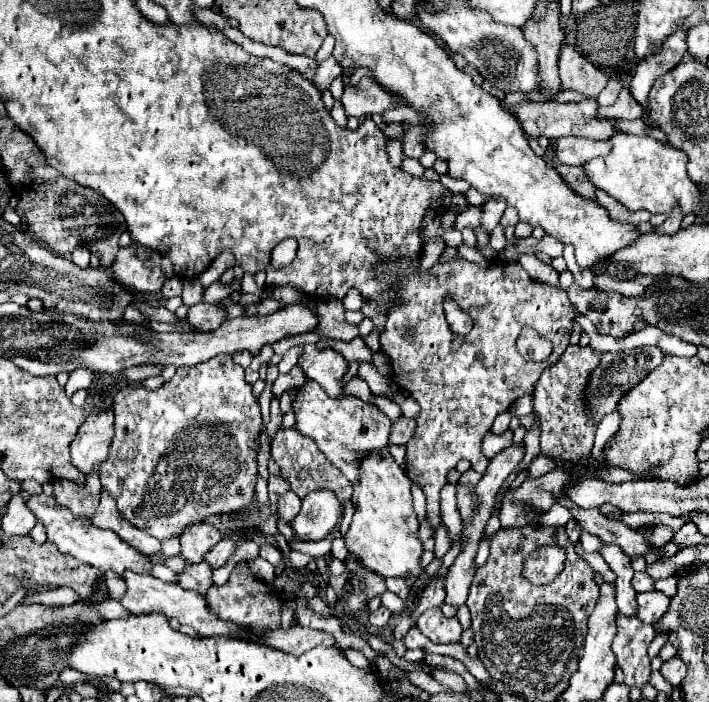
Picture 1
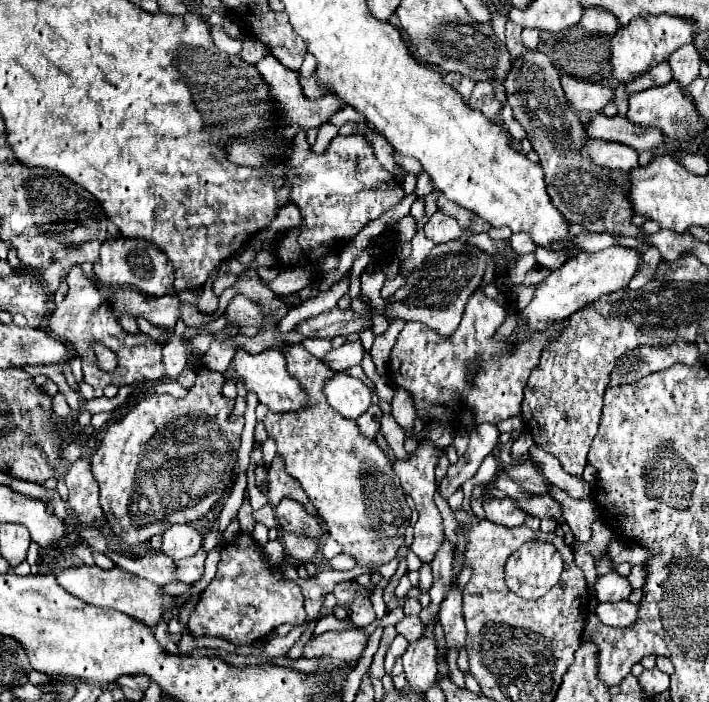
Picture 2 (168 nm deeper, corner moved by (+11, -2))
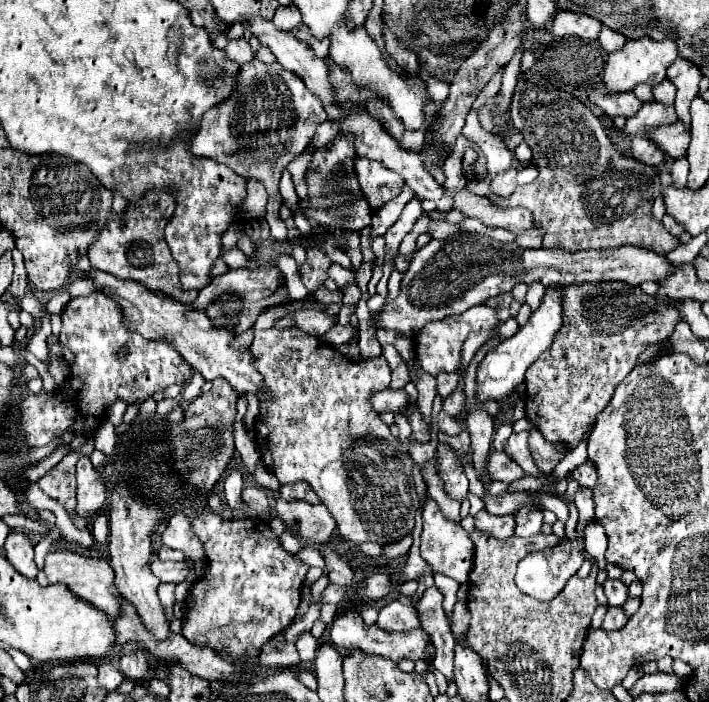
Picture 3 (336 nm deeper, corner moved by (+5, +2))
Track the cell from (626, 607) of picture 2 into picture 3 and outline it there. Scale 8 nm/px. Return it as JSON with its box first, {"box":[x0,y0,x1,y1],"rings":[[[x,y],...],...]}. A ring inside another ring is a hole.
{"box":[602,607,628,631],"rings":[[[608,607],[602,629],[604,631],[616,631],[616,629],[622,629],[626,625],[626,621],[628,621],[628,615],[622,607]]]}

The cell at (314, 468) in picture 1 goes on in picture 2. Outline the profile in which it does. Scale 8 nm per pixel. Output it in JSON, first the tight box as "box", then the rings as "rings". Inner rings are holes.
{"box":[268,457,314,513],"rings":[[[274,457],[272,465],[270,465],[270,471],[268,471],[268,499],[270,499],[270,505],[276,507],[278,501],[282,501],[284,497],[300,501],[308,509],[308,513],[312,513],[312,509],[314,509],[314,505],[310,503],[310,499],[306,497],[306,493],[298,485],[298,481],[284,473],[284,463],[280,461],[280,457]]]}

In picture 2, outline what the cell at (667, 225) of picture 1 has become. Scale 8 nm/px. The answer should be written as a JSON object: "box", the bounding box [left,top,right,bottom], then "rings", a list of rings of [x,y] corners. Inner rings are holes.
{"box":[628,247,661,290],"rings":[[[656,247],[649,248],[642,254],[639,270],[631,279],[628,287],[632,290],[638,290],[645,286],[652,280],[660,260],[661,256],[658,249]]]}

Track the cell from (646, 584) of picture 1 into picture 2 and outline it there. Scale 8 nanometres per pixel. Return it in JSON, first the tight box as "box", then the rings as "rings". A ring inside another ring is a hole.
{"box":[594,571,632,603],"rings":[[[616,571],[600,575],[594,589],[596,589],[596,599],[600,603],[604,603],[604,601],[624,601],[624,599],[628,599],[628,595],[632,591],[626,577],[620,577]]]}

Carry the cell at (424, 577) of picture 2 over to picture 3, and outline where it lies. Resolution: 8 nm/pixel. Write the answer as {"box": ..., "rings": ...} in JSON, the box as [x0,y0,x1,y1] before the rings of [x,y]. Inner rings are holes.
{"box":[418,585,454,681],"rings":[[[436,585],[428,587],[418,601],[418,615],[422,621],[422,629],[430,633],[432,643],[436,647],[436,659],[434,659],[434,669],[438,669],[448,681],[454,679],[454,635],[450,631],[450,625],[446,621],[446,613],[442,606],[443,596]]]}

